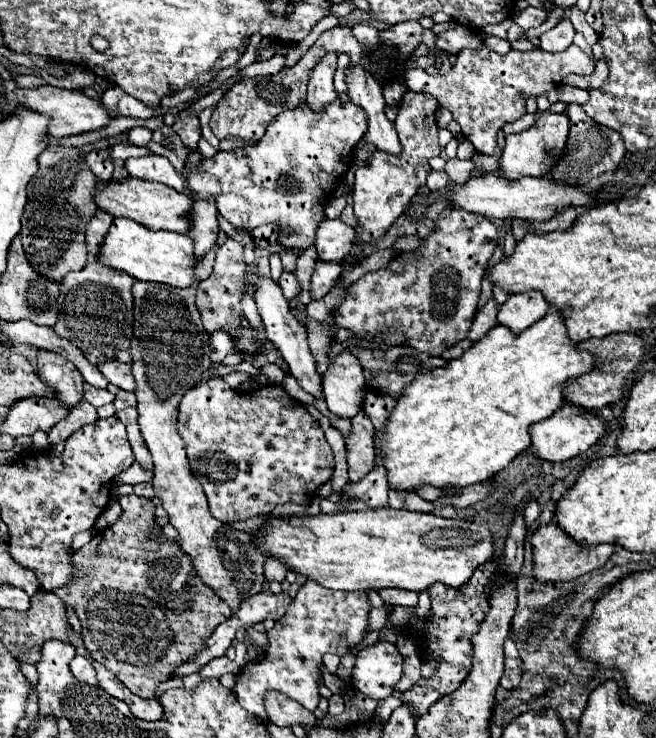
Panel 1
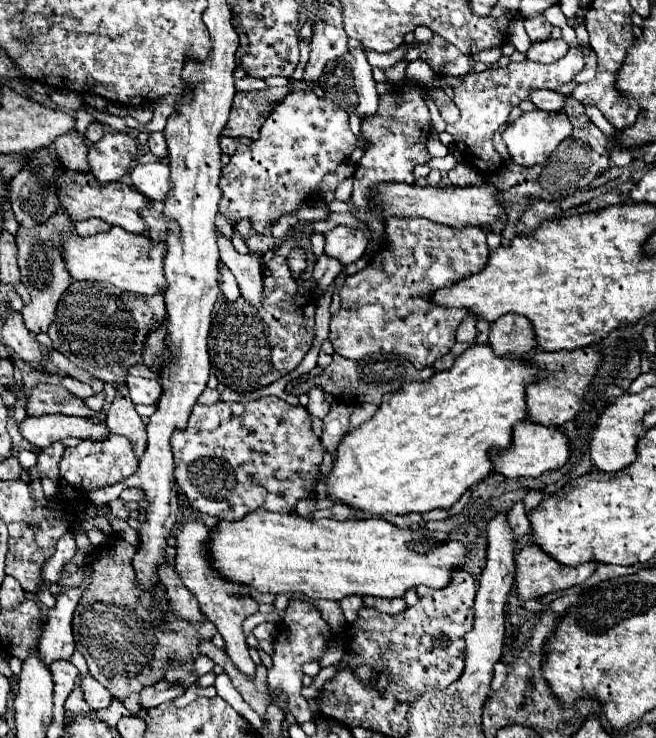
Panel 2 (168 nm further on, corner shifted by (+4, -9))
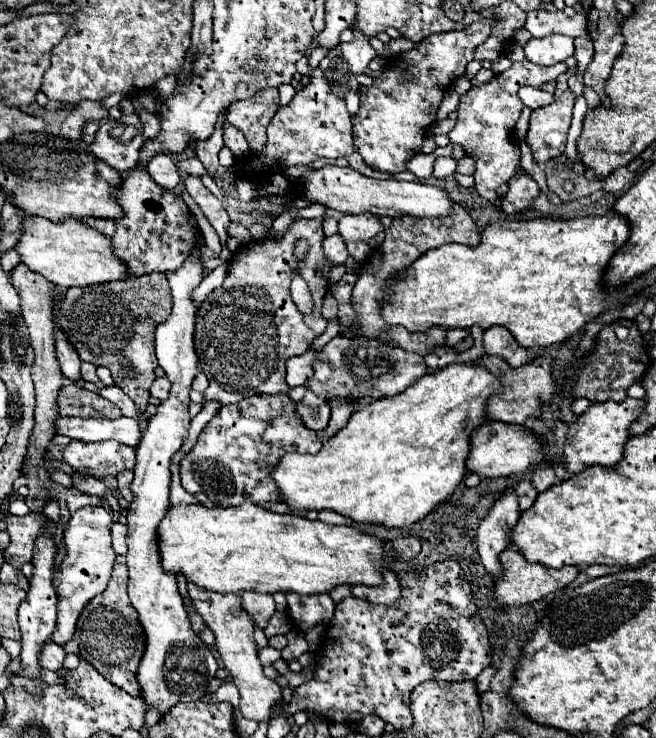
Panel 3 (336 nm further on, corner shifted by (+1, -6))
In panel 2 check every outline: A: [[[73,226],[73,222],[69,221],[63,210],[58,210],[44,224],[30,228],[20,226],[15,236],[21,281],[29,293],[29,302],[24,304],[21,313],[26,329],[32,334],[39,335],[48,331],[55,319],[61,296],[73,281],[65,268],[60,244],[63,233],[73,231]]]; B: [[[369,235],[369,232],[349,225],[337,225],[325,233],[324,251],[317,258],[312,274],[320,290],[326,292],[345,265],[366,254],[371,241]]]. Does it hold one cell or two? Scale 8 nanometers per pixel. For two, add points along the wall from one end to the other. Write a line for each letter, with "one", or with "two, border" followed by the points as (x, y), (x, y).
A: one
B: two, border (323, 253), (325, 252), (337, 258), (344, 265)

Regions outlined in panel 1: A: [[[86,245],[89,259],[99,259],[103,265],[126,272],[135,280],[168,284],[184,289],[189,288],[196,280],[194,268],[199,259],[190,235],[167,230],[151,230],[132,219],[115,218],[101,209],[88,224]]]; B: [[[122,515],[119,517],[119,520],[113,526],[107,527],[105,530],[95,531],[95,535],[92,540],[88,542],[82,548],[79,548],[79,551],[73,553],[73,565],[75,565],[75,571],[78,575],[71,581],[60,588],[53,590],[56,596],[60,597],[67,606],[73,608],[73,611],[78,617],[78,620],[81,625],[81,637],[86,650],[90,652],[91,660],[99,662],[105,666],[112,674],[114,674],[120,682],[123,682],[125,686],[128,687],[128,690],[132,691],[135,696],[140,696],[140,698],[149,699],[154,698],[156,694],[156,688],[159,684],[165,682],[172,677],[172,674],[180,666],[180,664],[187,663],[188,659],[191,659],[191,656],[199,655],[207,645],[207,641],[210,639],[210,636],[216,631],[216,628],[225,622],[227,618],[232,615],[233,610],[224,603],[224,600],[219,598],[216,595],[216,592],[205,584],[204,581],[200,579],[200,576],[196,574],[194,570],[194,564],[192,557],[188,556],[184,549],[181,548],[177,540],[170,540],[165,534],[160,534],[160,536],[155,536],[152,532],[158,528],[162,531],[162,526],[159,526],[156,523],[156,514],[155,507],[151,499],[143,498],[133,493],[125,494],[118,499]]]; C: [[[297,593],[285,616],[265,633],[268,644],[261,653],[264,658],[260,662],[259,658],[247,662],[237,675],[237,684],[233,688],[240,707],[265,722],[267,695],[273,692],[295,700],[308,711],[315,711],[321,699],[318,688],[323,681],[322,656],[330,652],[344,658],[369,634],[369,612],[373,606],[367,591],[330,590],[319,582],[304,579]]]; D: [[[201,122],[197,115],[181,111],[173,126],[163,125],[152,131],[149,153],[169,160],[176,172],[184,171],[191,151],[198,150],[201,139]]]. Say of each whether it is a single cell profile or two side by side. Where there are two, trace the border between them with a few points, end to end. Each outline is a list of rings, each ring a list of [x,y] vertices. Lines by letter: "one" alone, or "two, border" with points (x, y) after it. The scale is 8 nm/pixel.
A: two, border (114, 217), (111, 226), (103, 237), (99, 258)
B: one
C: one
D: two, border (173, 126), (179, 138), (190, 151)

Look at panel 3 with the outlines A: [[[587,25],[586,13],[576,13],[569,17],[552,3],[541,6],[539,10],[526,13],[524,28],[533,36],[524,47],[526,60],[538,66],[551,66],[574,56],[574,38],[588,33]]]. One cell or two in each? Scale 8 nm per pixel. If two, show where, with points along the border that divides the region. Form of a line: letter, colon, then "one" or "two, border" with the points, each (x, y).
A: two, border (533, 38), (542, 38), (550, 33), (564, 34), (573, 38)

